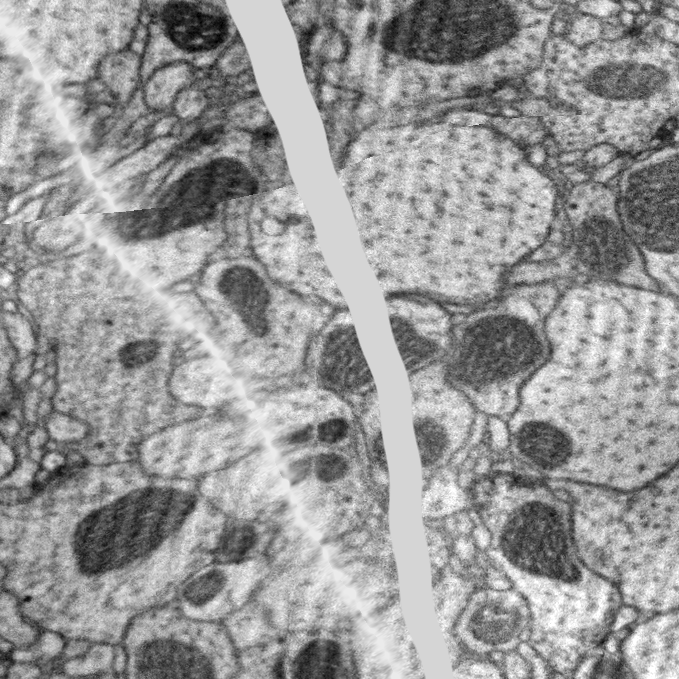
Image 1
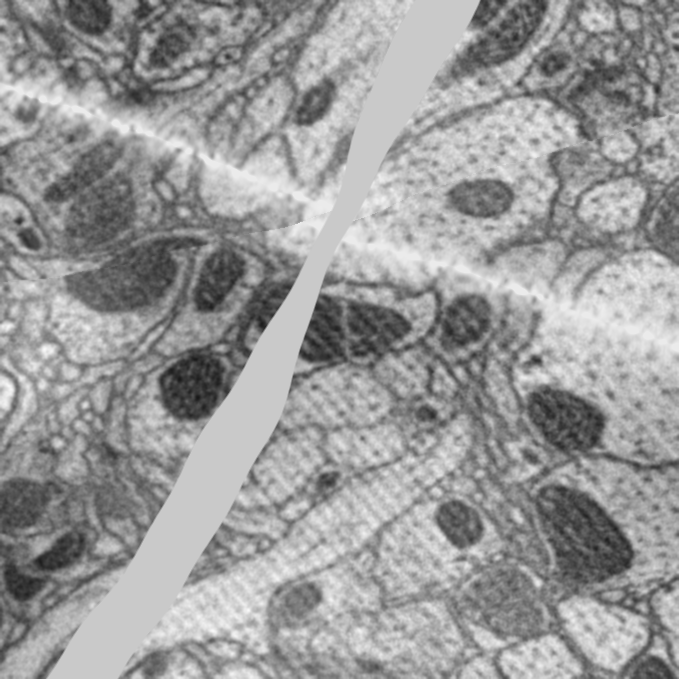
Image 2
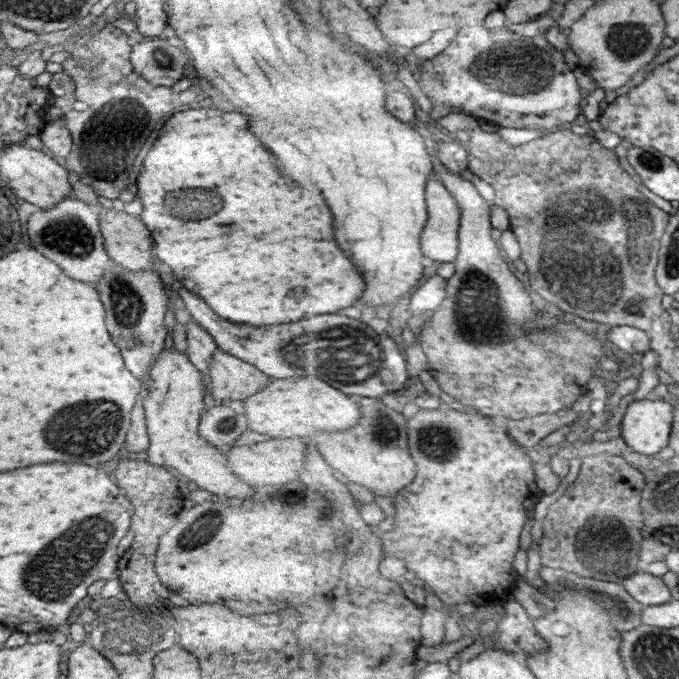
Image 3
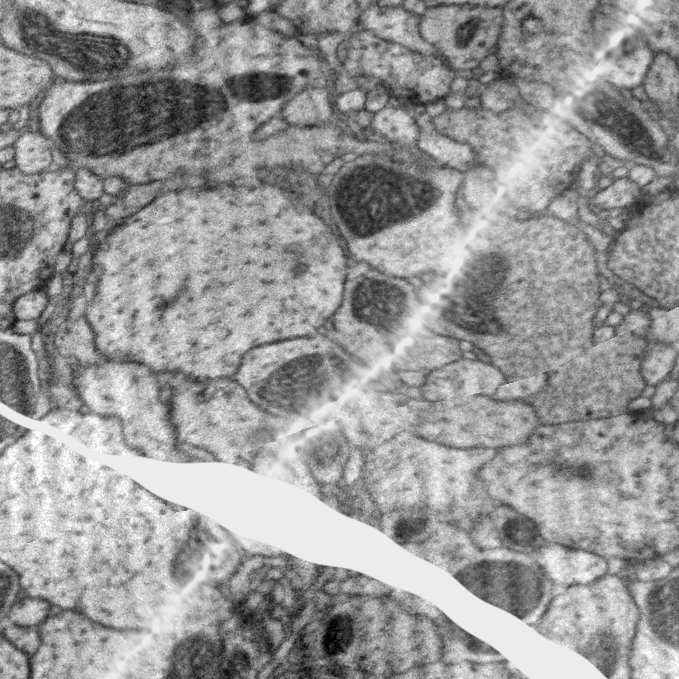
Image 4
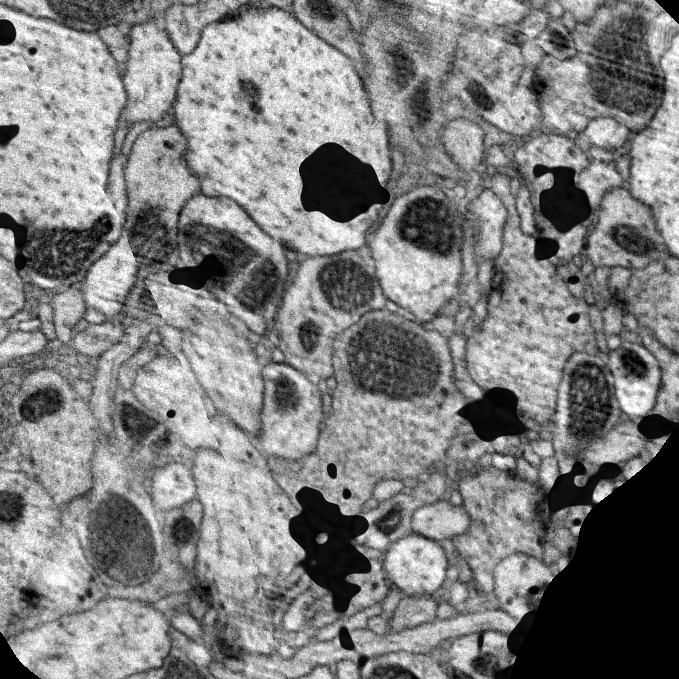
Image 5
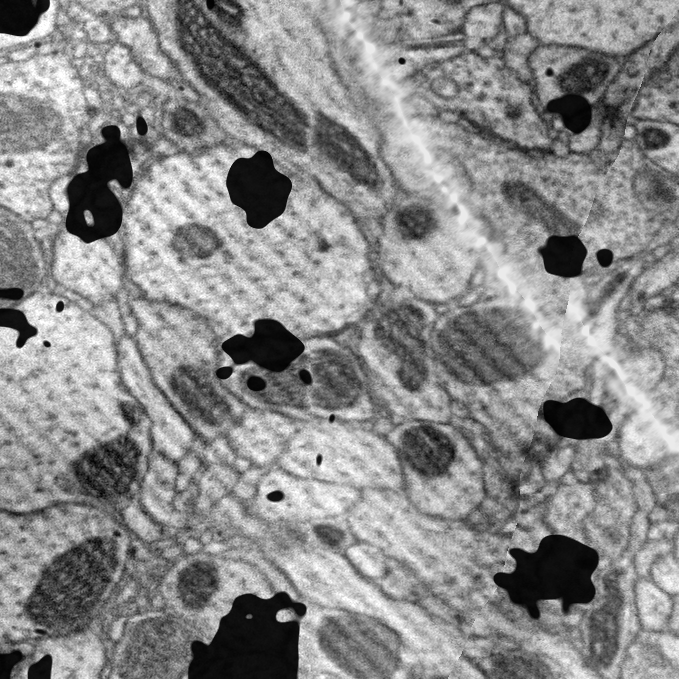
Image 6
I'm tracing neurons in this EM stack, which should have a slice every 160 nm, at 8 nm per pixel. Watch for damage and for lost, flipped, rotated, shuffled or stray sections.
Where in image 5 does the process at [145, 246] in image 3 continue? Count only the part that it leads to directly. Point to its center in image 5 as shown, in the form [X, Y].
[159, 183]

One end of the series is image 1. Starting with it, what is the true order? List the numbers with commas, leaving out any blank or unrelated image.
1, 4, 5, 6, 2, 3

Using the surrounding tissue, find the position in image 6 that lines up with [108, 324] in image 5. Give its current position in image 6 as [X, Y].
[203, 492]

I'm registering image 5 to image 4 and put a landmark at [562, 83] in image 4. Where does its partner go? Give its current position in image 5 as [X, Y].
[609, 337]

